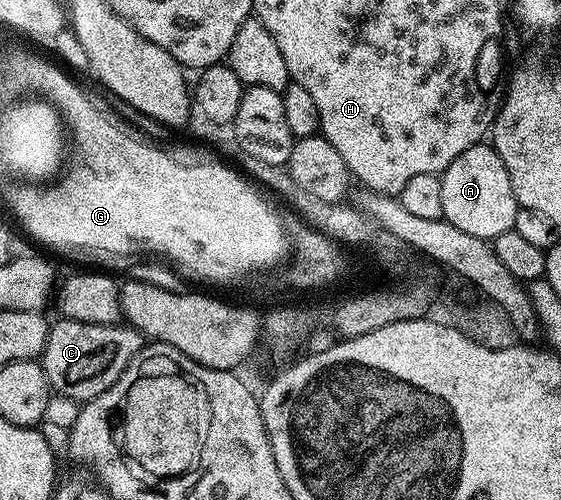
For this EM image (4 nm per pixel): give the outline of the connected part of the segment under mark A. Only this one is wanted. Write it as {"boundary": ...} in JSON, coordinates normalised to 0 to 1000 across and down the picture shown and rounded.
{"boundary":[[[873,288],[831,296],[809,328],[802,328],[784,350],[788,368],[788,424],[791,438],[838,472],[865,480],[886,476],[895,464],[913,458],[923,418],[916,376],[909,368],[909,344],[895,328],[895,312]]]}

